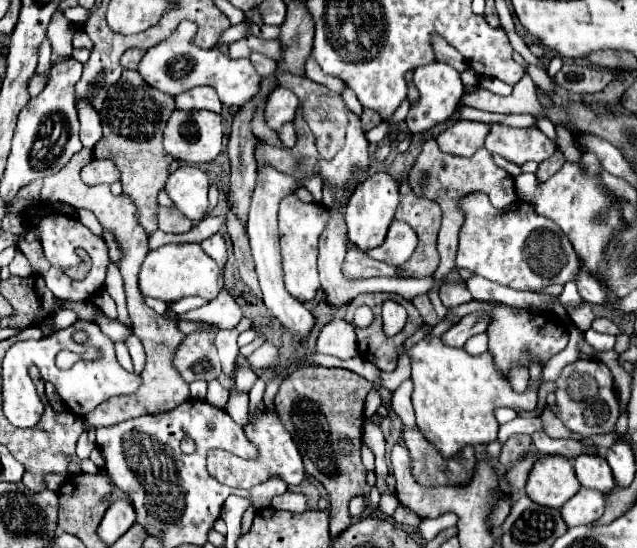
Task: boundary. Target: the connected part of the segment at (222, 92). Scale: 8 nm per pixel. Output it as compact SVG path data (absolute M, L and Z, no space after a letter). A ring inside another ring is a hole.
M193 22L179 24L179 28L175 30L175 34L171 38L159 42L157 46L153 46L145 52L145 56L137 68L139 74L143 76L143 80L147 80L147 84L151 84L153 88L157 88L165 94L171 94L171 96L191 90L195 86L209 84L209 86L217 88L219 98L225 106L233 106L233 108L243 106L247 100L251 100L257 94L261 76L255 72L249 58L231 60L219 48L203 50L203 48L191 44L191 38L195 32L197 32L197 26Z

